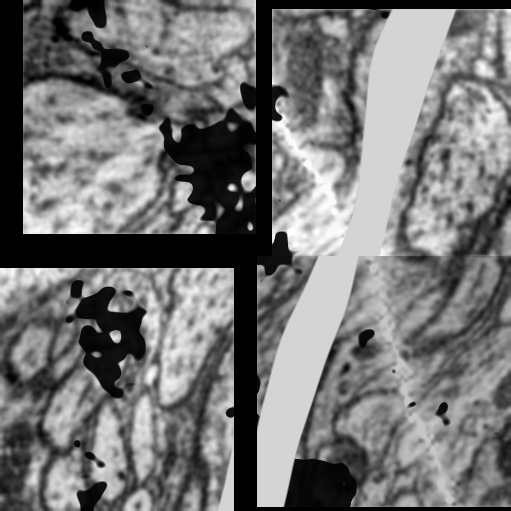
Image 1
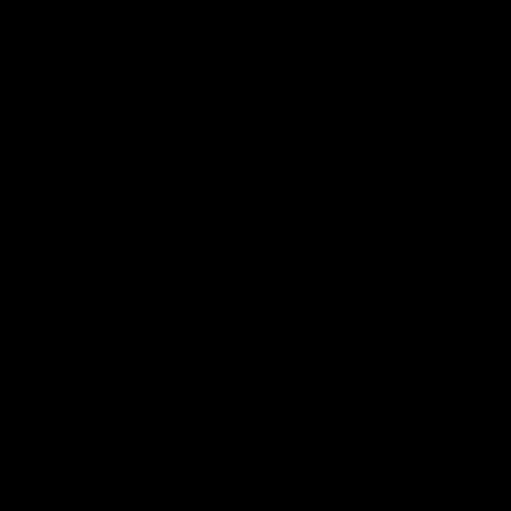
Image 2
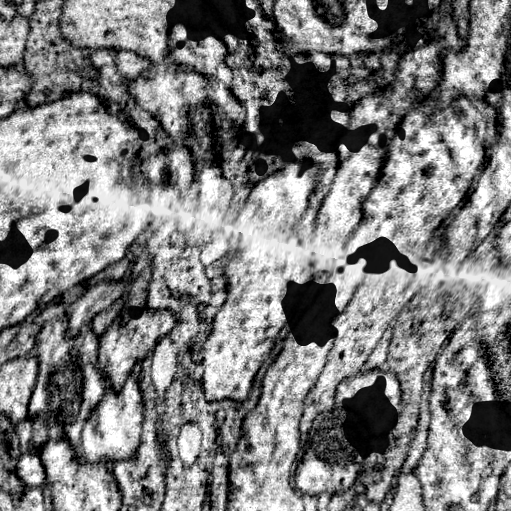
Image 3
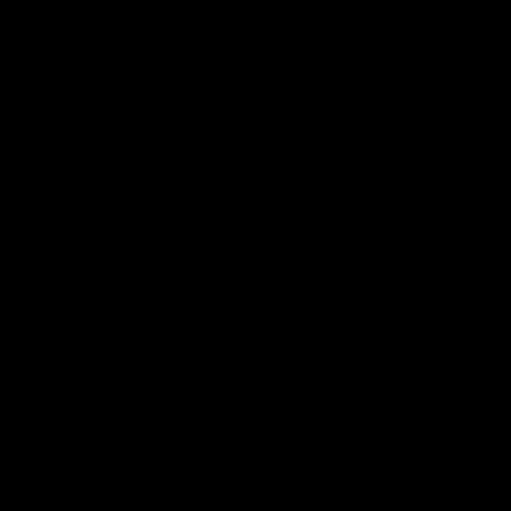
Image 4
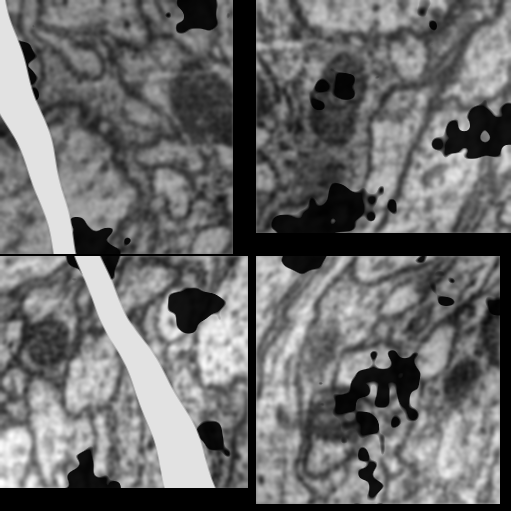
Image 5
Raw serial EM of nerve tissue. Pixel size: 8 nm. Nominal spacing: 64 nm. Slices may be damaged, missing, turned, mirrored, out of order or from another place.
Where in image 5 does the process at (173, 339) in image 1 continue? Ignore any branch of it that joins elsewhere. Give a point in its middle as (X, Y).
(227, 343)

